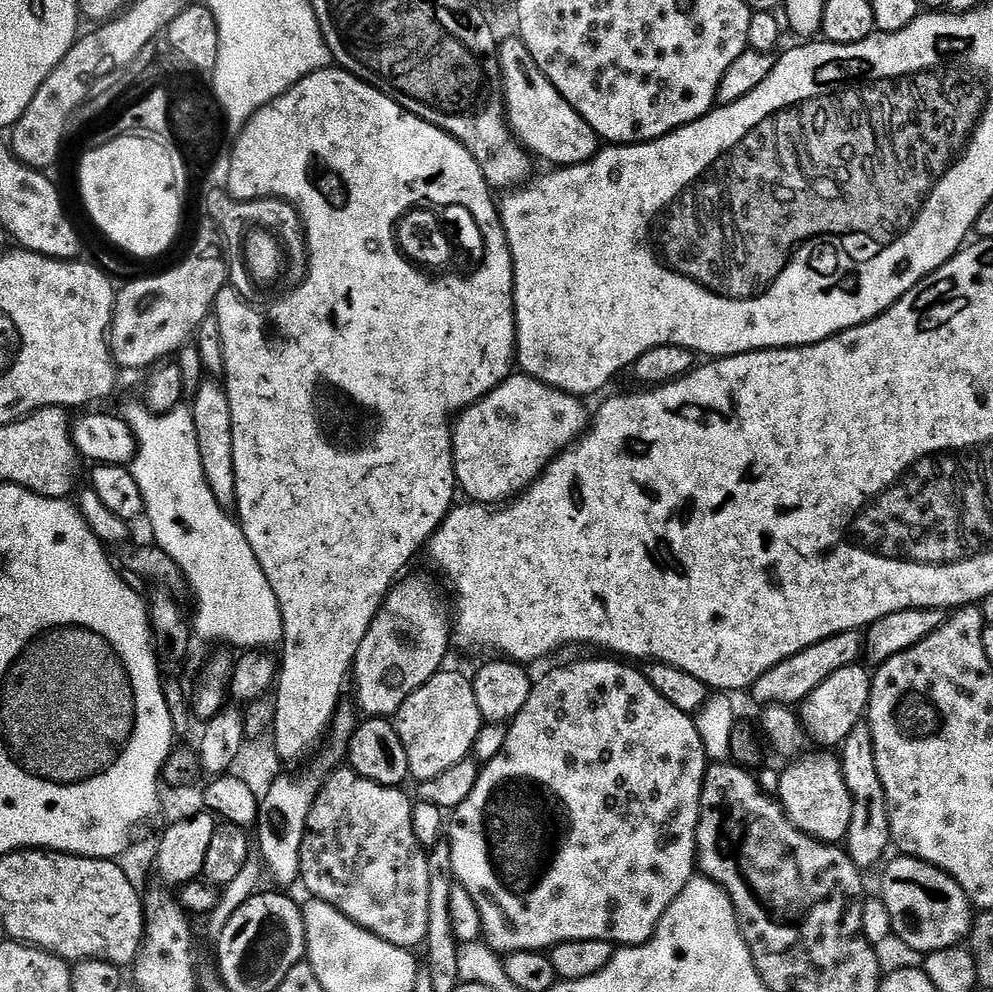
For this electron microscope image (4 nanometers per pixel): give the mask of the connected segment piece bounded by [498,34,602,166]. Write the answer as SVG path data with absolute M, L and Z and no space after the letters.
M512 34L509 40L498 44L500 54L500 80L502 83L504 108L507 112L508 127L533 157L541 156L552 166L585 164L601 147L602 141L582 117L574 110L562 94L540 73L530 50L522 43L519 35Z

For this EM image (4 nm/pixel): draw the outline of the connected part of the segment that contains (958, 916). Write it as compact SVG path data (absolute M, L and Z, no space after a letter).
M897 855L897 860L884 872L884 894L882 901L888 908L891 920L891 931L899 936L914 951L923 954L939 953L941 950L951 949L951 944L969 935L972 924L970 914L970 900L963 886L940 868L927 864L925 860L918 860L912 856Z

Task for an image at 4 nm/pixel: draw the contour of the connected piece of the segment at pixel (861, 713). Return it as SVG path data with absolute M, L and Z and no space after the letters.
M854 663L848 668L838 670L818 686L806 697L803 704L799 705L798 716L802 727L809 737L817 740L817 745L832 750L843 744L844 739L854 731L856 725L865 719L868 711L868 699L872 693L872 676L867 667L860 668L859 663Z

